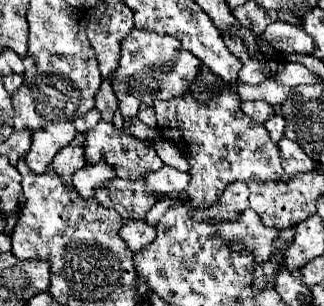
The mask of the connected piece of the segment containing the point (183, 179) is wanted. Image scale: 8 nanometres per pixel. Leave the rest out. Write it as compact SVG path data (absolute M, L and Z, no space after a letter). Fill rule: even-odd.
M165 165L163 169L159 169L155 173L149 173L145 179L149 183L149 191L157 191L157 193L161 193L161 197L165 197L171 191L187 189L191 175L189 173L181 173L181 171L173 169L173 167Z

